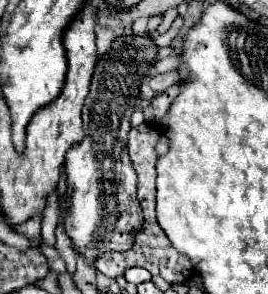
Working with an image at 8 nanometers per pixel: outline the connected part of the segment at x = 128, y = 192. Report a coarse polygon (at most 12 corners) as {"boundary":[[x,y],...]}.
{"boundary":[[149,36],[117,38],[65,158],[65,232],[89,264],[141,224],[127,154]]}

